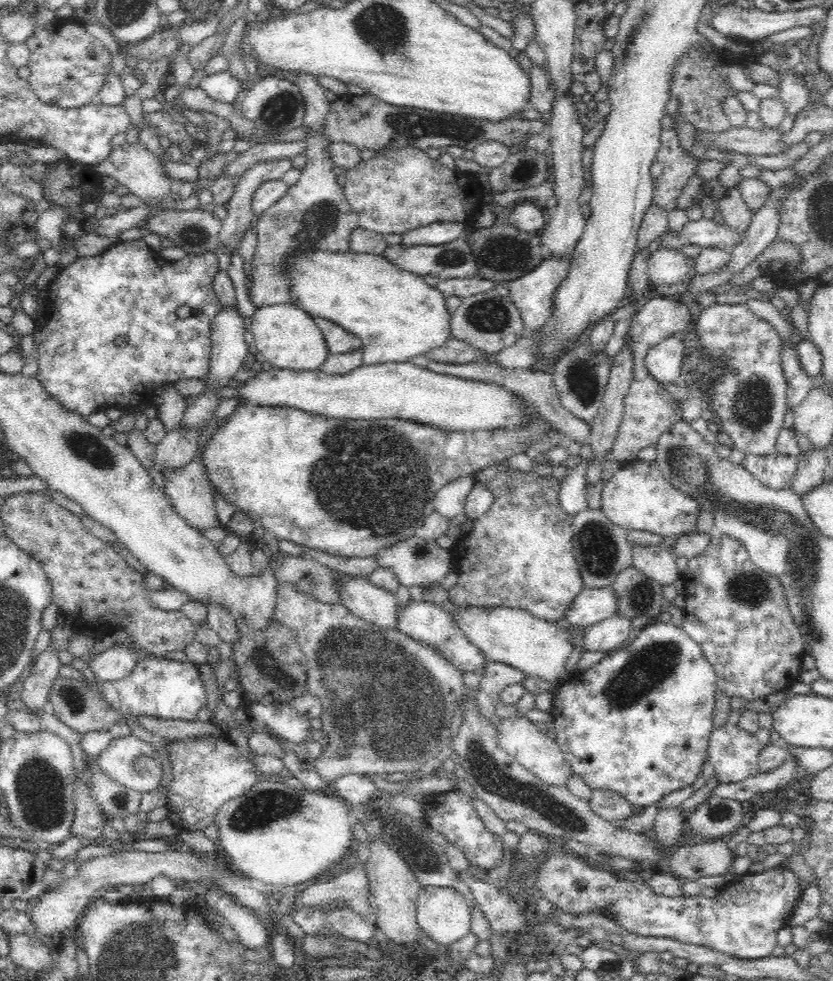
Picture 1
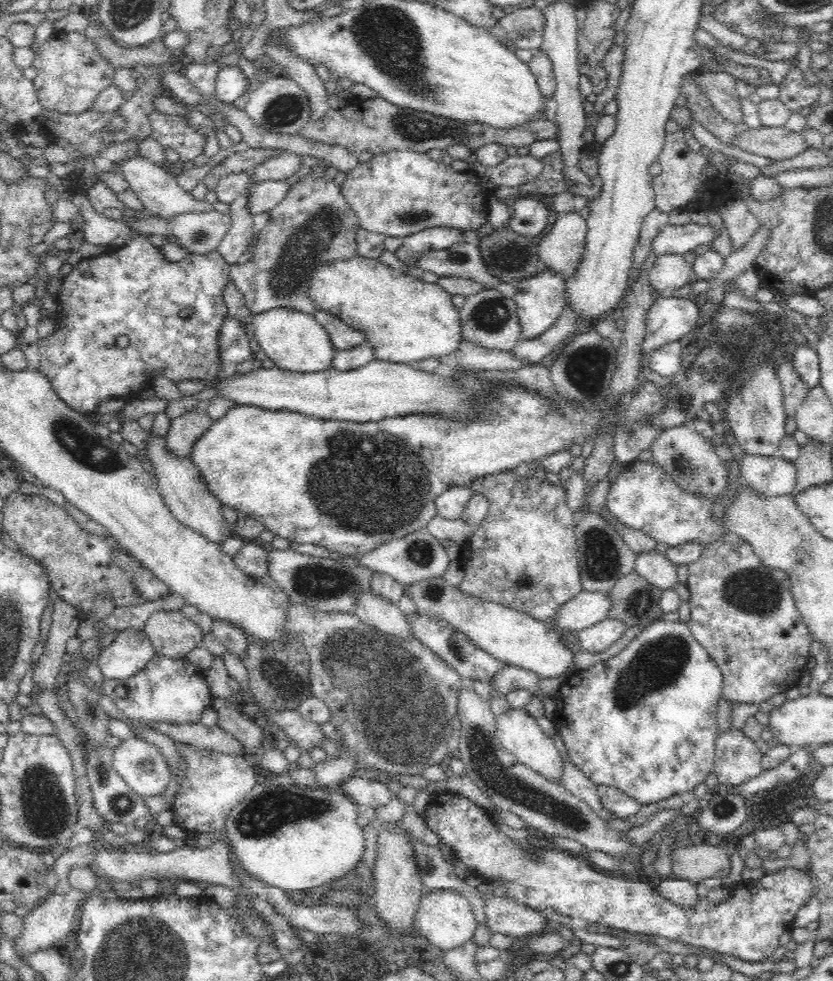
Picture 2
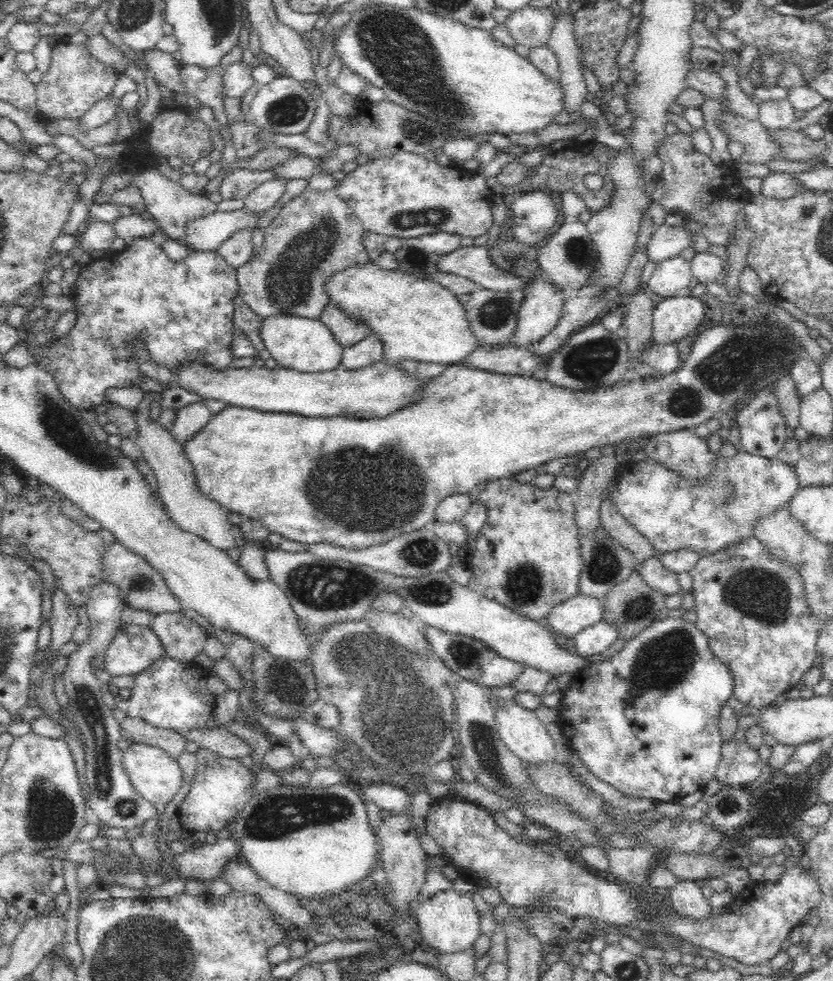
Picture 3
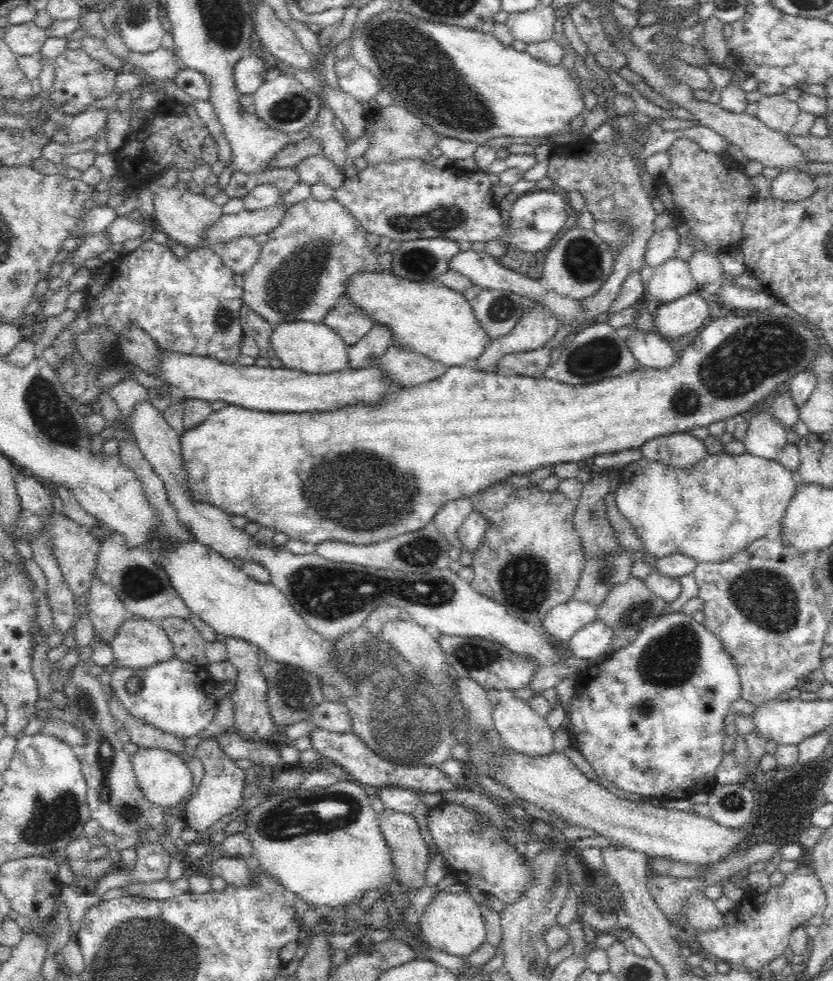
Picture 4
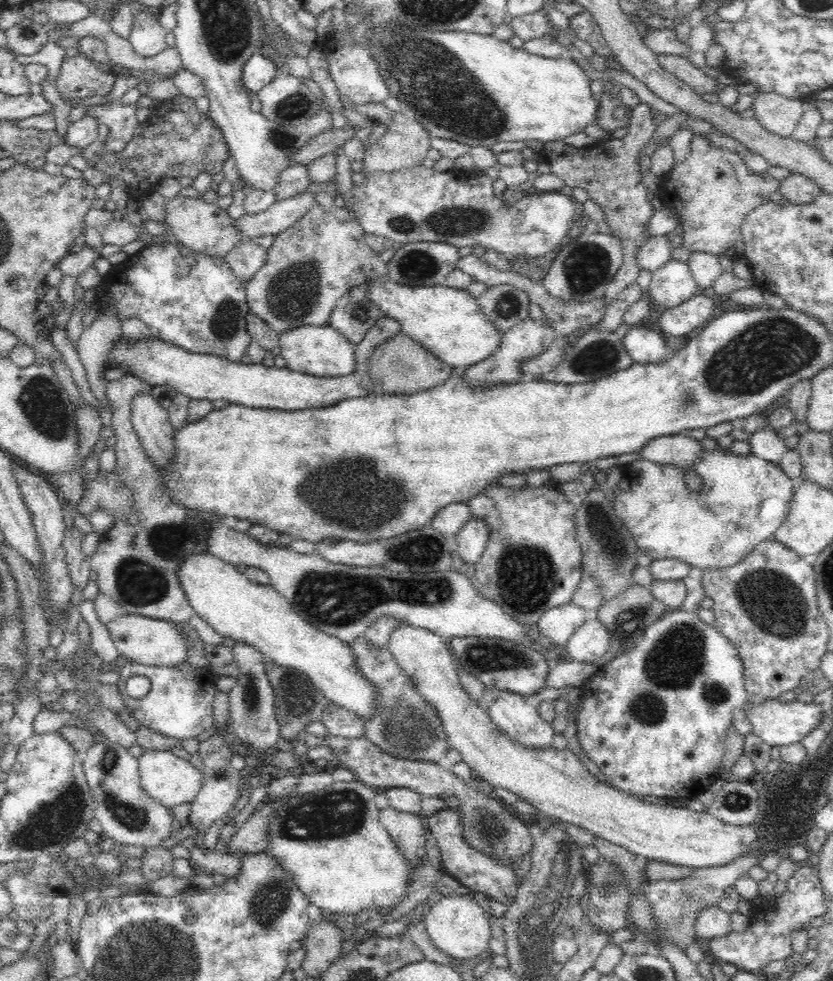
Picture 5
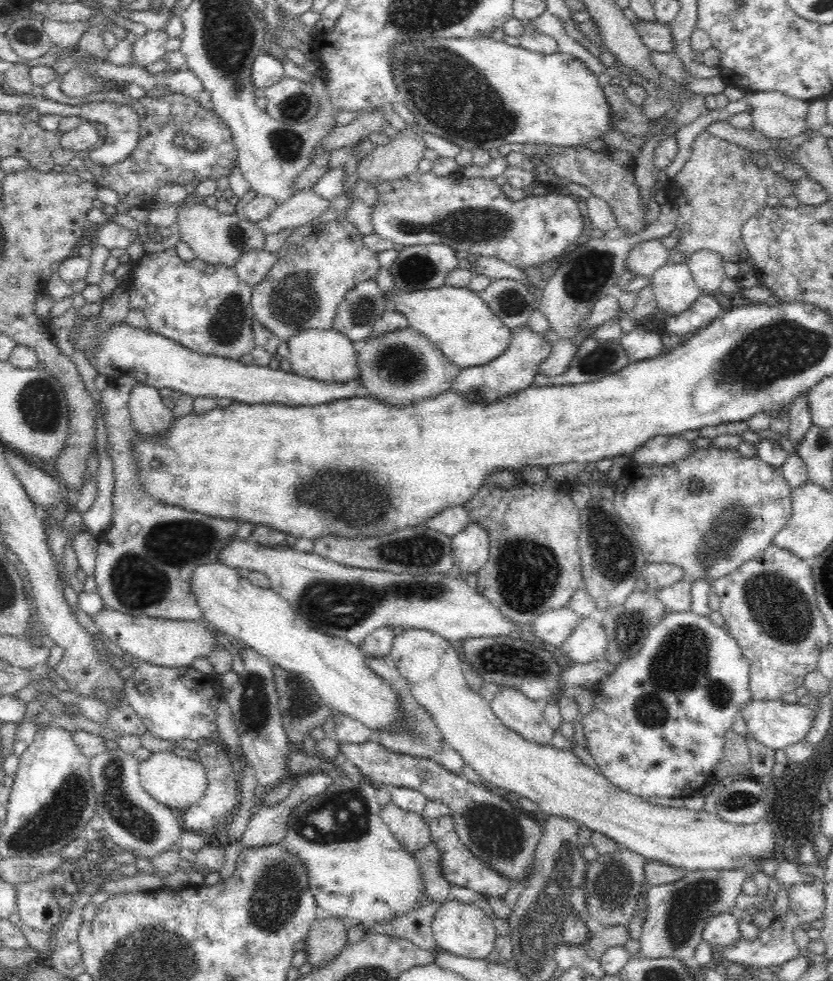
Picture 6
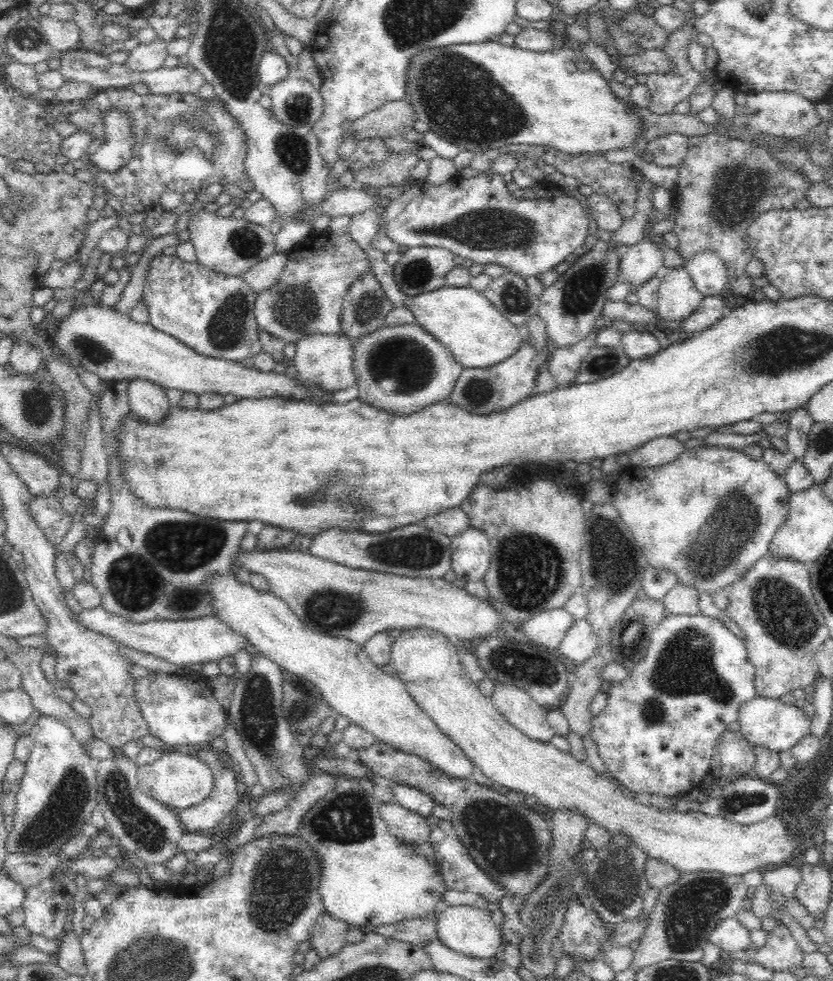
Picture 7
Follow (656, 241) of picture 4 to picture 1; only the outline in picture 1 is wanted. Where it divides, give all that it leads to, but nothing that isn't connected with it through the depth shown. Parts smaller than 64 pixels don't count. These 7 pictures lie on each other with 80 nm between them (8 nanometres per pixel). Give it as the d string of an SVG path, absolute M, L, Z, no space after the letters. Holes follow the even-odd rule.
M702 217L688 221L678 232L666 230L661 237L660 250L681 252L687 246L701 246L703 249L725 247L731 249L739 241L739 236L726 223L716 223Z

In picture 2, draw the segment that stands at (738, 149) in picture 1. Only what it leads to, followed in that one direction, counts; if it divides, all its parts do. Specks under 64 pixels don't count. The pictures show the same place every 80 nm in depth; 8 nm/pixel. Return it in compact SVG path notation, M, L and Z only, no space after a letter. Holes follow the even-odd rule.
M786 127L748 130L744 134L738 134L734 143L743 151L773 161L790 160L812 149L802 133L793 132Z

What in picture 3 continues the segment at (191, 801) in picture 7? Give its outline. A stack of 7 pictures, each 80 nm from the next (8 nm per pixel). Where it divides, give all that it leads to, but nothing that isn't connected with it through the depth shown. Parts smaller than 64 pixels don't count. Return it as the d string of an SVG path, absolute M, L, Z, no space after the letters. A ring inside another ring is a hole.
M132 743L122 753L123 767L126 769L134 788L146 799L151 802L158 811L164 811L167 804L174 800L182 784L184 784L184 771L178 761L172 756L168 756L161 748Z

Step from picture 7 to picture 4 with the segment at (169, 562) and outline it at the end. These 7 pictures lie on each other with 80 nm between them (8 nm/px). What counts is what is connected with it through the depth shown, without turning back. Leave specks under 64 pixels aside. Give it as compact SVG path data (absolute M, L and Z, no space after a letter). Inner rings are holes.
M130 373L125 380L118 382L114 387L108 389L108 394L116 402L120 409L120 420L116 422L115 429L124 432L123 439L118 440L118 459L122 465L126 465L134 475L138 477L142 491L146 495L148 505L152 507L156 520L154 526L150 528L150 540L140 544L138 547L129 548L123 534L111 532L110 536L101 539L98 554L96 554L95 574L105 586L116 594L116 597L124 604L128 614L134 617L141 617L152 621L166 620L166 618L178 618L179 620L190 620L191 624L201 633L206 644L212 644L221 640L221 637L214 633L214 630L207 626L200 618L192 615L186 607L182 597L176 593L174 585L170 583L170 578L162 568L162 559L166 549L173 549L180 543L189 543L195 540L194 533L180 520L178 511L169 501L167 490L162 479L157 475L154 467L146 460L140 450L135 436L131 432L130 418L134 406L142 400L148 400L148 388L138 382L135 375Z

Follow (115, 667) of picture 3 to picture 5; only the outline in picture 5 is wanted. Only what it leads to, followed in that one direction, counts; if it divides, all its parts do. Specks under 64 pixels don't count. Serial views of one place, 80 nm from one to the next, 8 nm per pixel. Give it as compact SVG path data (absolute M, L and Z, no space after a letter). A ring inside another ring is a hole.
M120 614L114 617L110 623L104 623L104 626L121 657L132 659L145 666L172 667L186 664L192 644L194 644L194 641L190 639L190 634L184 631L182 624L169 621Z

